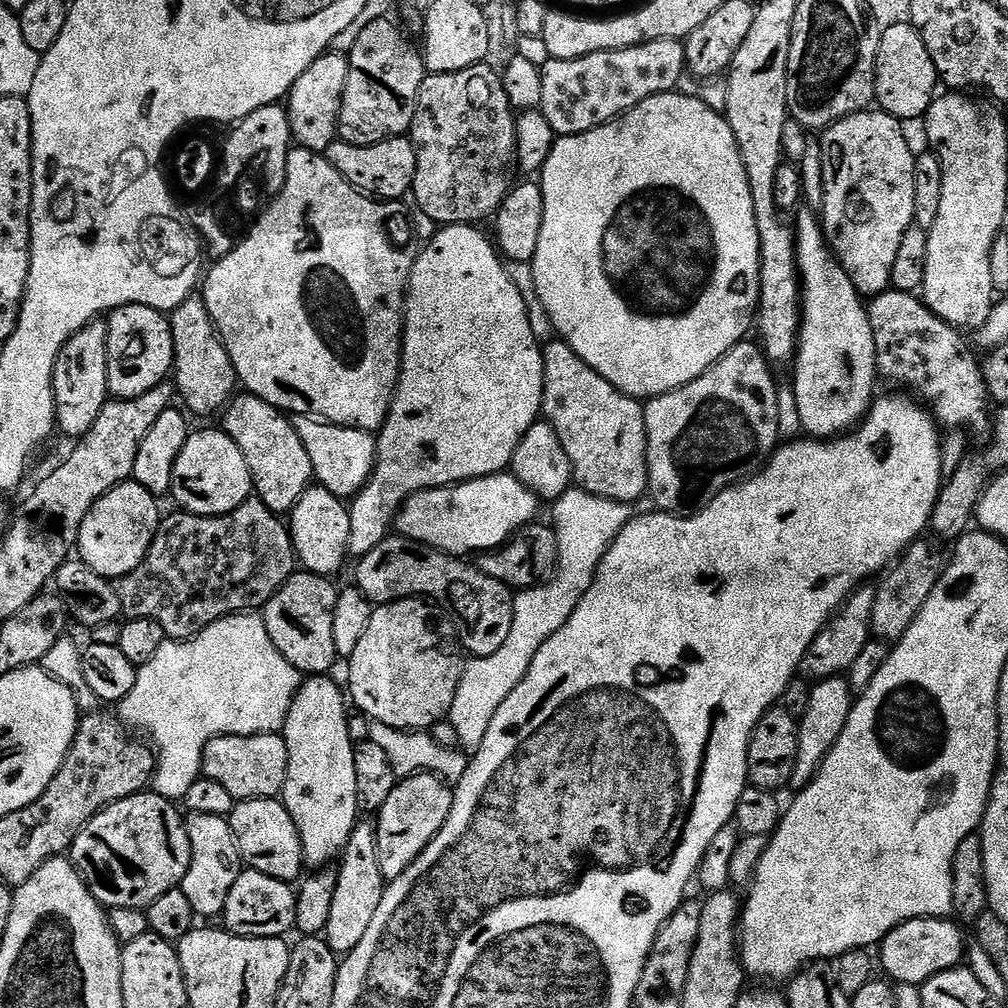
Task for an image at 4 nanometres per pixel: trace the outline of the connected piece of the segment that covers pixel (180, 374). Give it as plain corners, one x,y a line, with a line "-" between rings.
193,294
170,314
170,323
174,338
174,388
179,399
180,396
184,399
183,407
193,417
212,416
215,412
216,415
223,413
237,391
235,388
238,388
238,381
234,366
230,362
230,354
216,335
210,310
206,310
199,295

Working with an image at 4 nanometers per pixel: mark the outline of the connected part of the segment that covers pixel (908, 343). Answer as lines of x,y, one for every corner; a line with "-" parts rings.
889,290
881,294
881,296
873,296
867,301
868,317
870,318
870,330
874,330
874,346
876,347
876,370
881,377
884,376
892,384
897,384
897,389
903,390
905,393
911,394
919,403
925,405
929,412
932,413
937,425
941,429
947,428
969,428
972,432
980,432
989,427
990,424
990,401
988,399
988,391
984,385
984,373
982,371
981,361
976,361
974,353
968,349
968,344
963,340
961,333
952,325
947,324
942,318
938,318
924,303
923,299
917,298
910,292
898,292

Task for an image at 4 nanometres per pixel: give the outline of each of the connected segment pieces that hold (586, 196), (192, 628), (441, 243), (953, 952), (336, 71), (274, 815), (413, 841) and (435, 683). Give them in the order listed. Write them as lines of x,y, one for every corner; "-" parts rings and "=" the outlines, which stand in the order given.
677,90
666,94
658,94
654,98
646,98
646,102
634,106
630,111
625,112
618,119
612,120
609,124
598,126
586,134
559,137
553,143
544,167
539,169
538,172
538,183
544,199
544,217
542,218
542,238
538,238
538,250
531,263
534,282
538,290
538,298
550,318
555,335
571,346
574,354
578,354
578,358
582,358
582,362
586,362
598,374
602,374
602,378
606,378
617,390
625,392
627,396
635,396
637,398
660,396
664,392
681,388
683,384
689,384
694,378
698,378
707,368
714,366
714,362
721,360
735,344
741,343
747,337
744,335
747,334
748,327
751,324
753,327
754,321
758,316
758,305
760,302
760,239
758,238
758,222
754,218
754,201
750,198
750,182
746,178
746,166
742,166
742,154
736,145
734,130
730,130
727,119
717,109
716,113
706,101
699,100
696,96
683,96
682,93
683,91
=
250,498
242,506
230,510
230,514
222,514
221,516
195,516
192,512
183,510
176,510
173,516
165,515
160,521
160,528
156,531
156,537
152,540
150,550
144,555
144,561
134,570
130,570
130,574
121,576
115,581
121,613
125,617
134,620
138,618
150,618
154,622
158,622
158,626
162,626
167,639
189,640
198,635
202,630
206,630
206,626
210,626
222,618
244,614
249,610
263,609
264,603
298,571
296,551
292,545
292,533
289,525
285,521
283,524
280,520
283,519
277,513
271,512
264,503
255,498
=
450,224
441,227
436,235
419,249
416,261
412,267
412,273
408,279
408,291
404,298
404,342
400,354
400,381
396,383
396,392
392,395
392,405
388,411
386,422
380,427
380,431
376,436
376,465
372,471
372,477
366,482
364,489
357,496
352,497
348,510
350,514
350,542
348,543
348,550
353,557
359,558
370,554
370,550
374,550
374,546
378,546
378,542
382,542
389,536
390,529
393,527
396,516
400,512
400,507
416,492
424,492
427,488
449,488
452,484
464,484
467,480
477,480
483,476
494,476
503,473
511,465
514,458
514,450
518,450
518,442
522,442
526,430
530,430
530,426
541,419
542,405
544,403
544,353
542,351
542,344
541,341
536,339
534,330
530,330
530,314
526,310
526,302
522,298
518,286
514,286
505,261
502,259
495,243
489,237
487,240
480,231
479,227
471,224
=
921,918
899,924
886,934
878,945
878,964
883,975
896,984
925,984
934,974
942,974
951,968
961,967
966,956
964,936
959,923
951,924
948,918
=
329,50
318,57
310,66
310,70
306,70
306,74
302,74
302,78
298,78
298,82
294,82
294,86
288,91
286,107
290,118
290,130
293,141
299,147
324,154
338,138
340,107
342,94
346,90
347,73
347,55
=
279,799
239,801
227,821
232,827
241,861
248,868
270,874
270,878
279,880
296,882
301,879
306,868
302,838
298,834
294,818
290,818
290,810
286,810
=
420,772
417,776
409,776
397,783
394,794
386,798
386,806
380,808
374,820
378,866
385,881
398,879
416,861
418,854
426,850
438,830
442,830
450,814
452,793
453,789
449,785
430,772
=
420,598
396,600
392,604
379,605
373,611
370,626
366,626
366,634
358,641
354,654
346,660
347,695
351,703
369,721
401,728
403,732
411,732
430,730
439,720
447,717
450,706
454,702
454,694
458,694
462,660
460,664
455,650
444,641
444,636
440,633
432,612
434,613
433,605

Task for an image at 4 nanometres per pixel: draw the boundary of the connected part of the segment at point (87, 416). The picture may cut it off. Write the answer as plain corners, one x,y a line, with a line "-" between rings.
97,318
66,342
58,354
52,375
52,397
56,399
56,428
71,438
85,436
94,426
102,406
108,403
108,325

